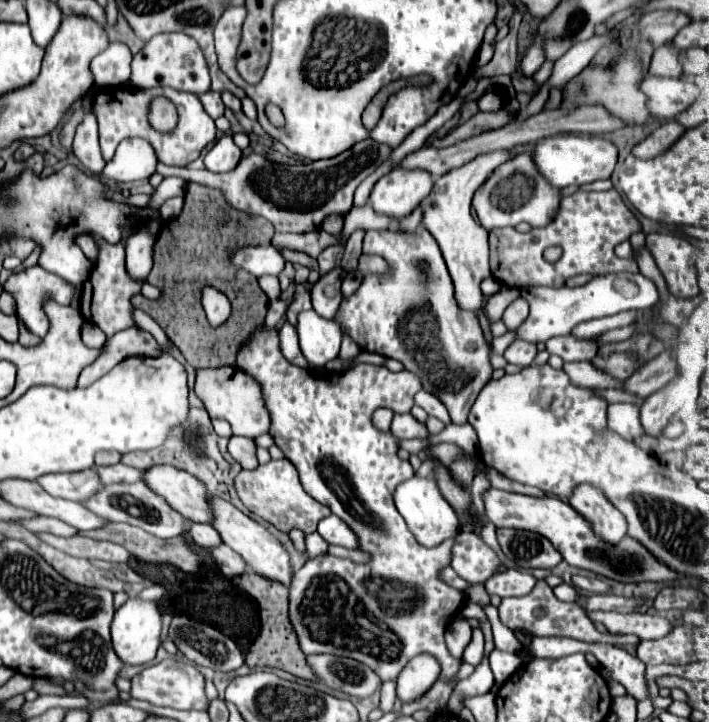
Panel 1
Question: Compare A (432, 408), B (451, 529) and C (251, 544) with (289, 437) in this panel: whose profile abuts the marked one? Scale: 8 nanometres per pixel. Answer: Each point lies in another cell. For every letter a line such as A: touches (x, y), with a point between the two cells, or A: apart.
A: touches (414, 395)
B: touches (406, 522)
C: touches (292, 580)

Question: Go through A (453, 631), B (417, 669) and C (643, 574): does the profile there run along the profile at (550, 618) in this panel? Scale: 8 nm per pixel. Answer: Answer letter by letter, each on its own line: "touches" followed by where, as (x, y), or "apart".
A: apart
B: apart
C: apart

